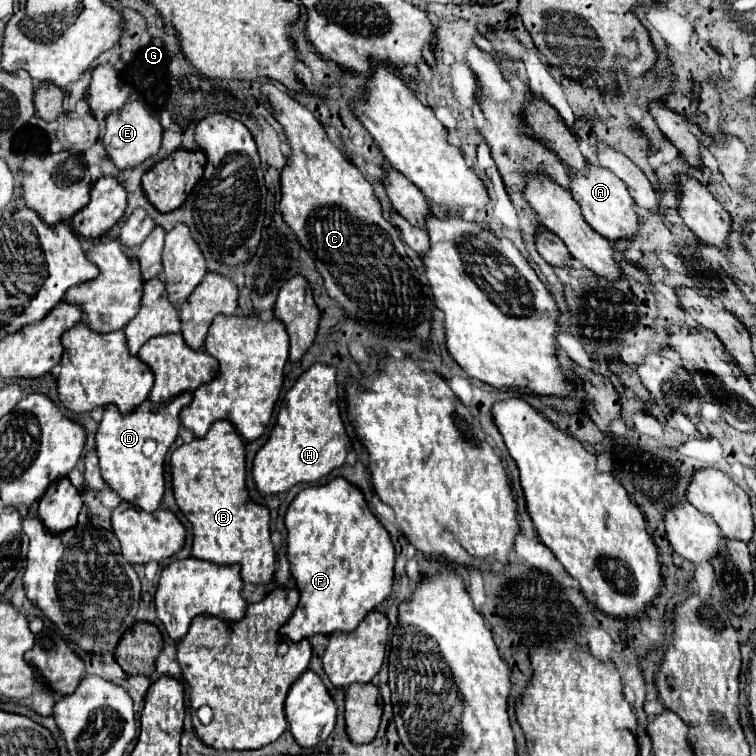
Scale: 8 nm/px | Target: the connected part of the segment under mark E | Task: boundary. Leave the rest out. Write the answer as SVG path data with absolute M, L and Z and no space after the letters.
M132 96L132 100L126 102L120 112L110 114L106 118L106 134L102 136L102 144L108 158L114 162L118 170L126 170L126 166L128 168L140 166L144 160L148 160L160 150L160 142L162 142L162 126L158 118L150 112L148 104L138 96Z

